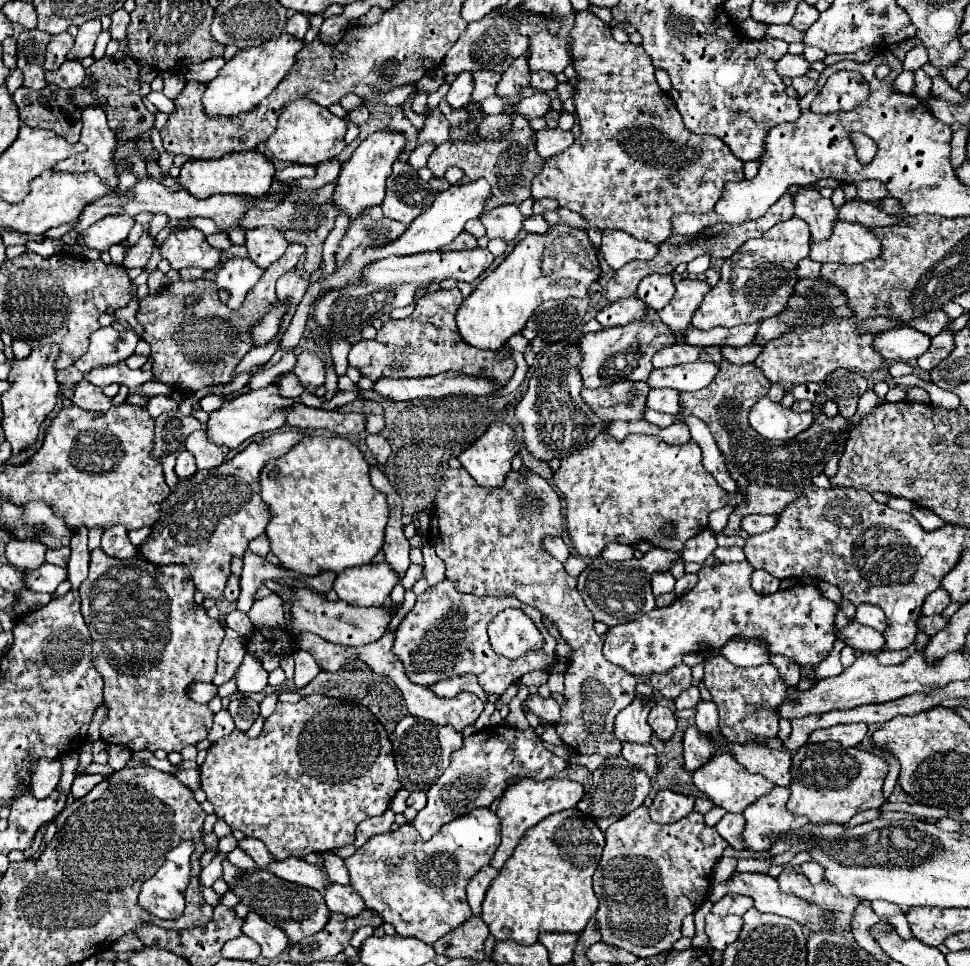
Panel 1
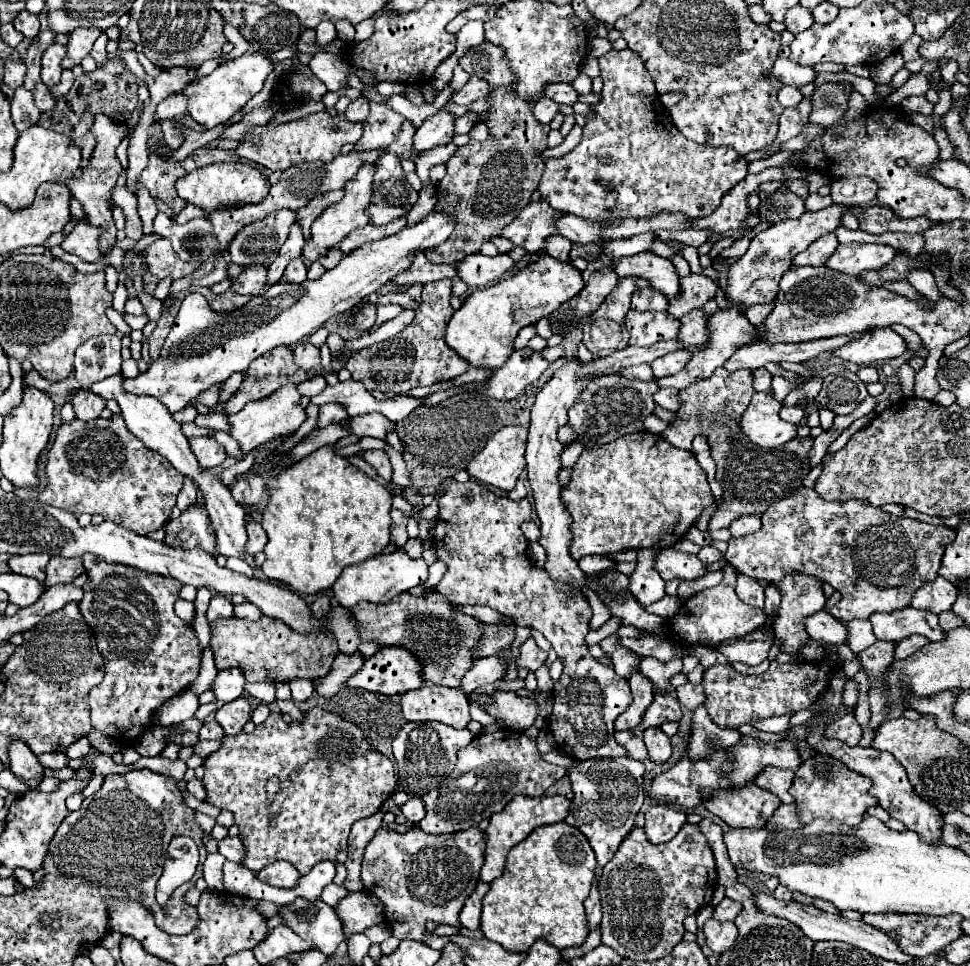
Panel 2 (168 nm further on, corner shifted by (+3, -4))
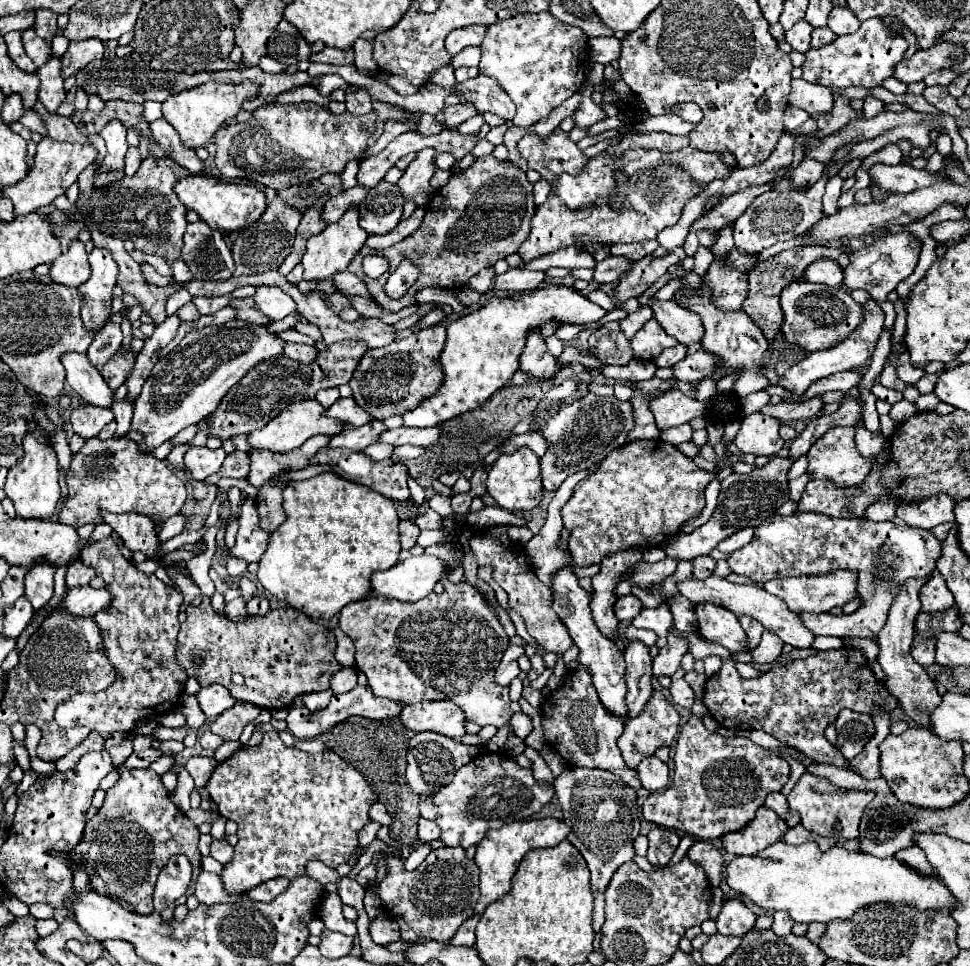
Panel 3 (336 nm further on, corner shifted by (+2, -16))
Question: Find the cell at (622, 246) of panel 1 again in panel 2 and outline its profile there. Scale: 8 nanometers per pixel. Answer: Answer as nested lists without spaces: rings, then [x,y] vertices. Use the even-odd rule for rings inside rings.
[[[640,252],[628,258],[612,258],[612,270],[618,276],[640,276],[650,280],[650,286],[660,290],[668,300],[678,296],[680,284],[674,264],[654,252]]]

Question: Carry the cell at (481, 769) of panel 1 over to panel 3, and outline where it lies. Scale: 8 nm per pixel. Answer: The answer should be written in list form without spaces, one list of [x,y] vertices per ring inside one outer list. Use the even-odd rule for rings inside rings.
[[[485,752],[475,756],[465,768],[459,768],[445,788],[433,792],[421,800],[421,816],[433,820],[441,830],[441,842],[445,846],[469,848],[479,844],[489,828],[501,828],[515,820],[527,820],[539,812],[551,798],[553,788],[545,782],[537,782],[529,768],[521,768],[505,754]]]

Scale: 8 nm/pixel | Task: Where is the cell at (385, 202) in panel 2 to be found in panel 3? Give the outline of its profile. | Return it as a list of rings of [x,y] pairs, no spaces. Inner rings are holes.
[[[379,182],[369,196],[359,204],[361,228],[369,234],[391,232],[403,214],[403,196],[397,186]]]

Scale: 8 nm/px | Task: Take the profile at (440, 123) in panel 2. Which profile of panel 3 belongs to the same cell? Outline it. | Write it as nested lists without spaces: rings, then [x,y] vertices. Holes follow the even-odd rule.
[[[425,148],[403,172],[401,180],[397,182],[397,188],[405,200],[413,200],[417,206],[429,204],[429,196],[431,196],[429,180],[435,172],[435,164],[433,164],[435,156],[437,152],[433,148]]]

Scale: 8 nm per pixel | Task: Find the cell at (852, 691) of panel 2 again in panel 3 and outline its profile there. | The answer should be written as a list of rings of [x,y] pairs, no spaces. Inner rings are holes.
[[[843,710],[835,722],[837,728],[837,748],[849,760],[855,758],[867,740],[873,738],[875,724],[869,714],[857,714],[853,710]]]

